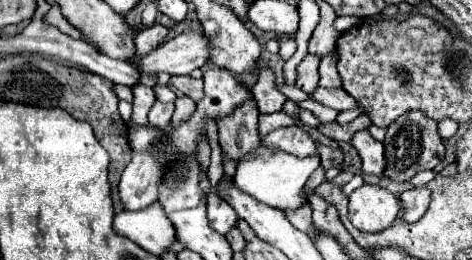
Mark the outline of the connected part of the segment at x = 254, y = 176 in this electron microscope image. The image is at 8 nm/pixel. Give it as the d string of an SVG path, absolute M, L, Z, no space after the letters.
M261 143L257 149L253 149L251 153L247 153L245 157L241 157L237 161L233 183L243 193L255 197L257 201L261 201L269 207L275 207L279 211L297 211L303 205L307 205L307 201L301 195L303 195L309 175L317 169L317 163L319 163L317 155L295 157L291 153L273 151Z

